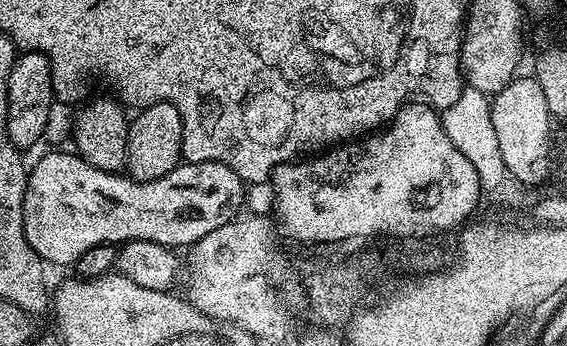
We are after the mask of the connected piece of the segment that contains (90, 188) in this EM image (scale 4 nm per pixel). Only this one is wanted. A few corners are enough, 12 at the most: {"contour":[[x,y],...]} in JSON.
{"contour":[[76,152],[28,170],[42,262],[100,245],[195,244],[242,212],[214,161],[135,181]]}

